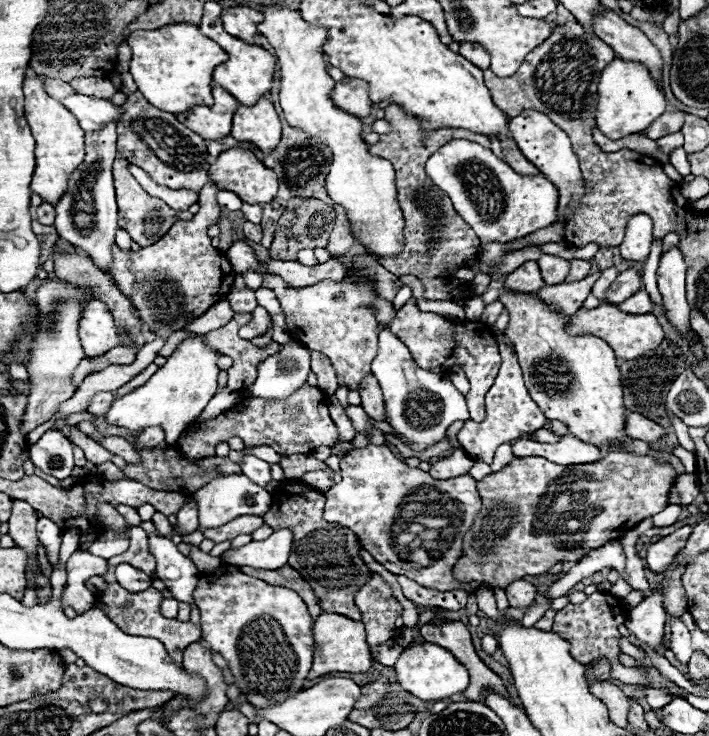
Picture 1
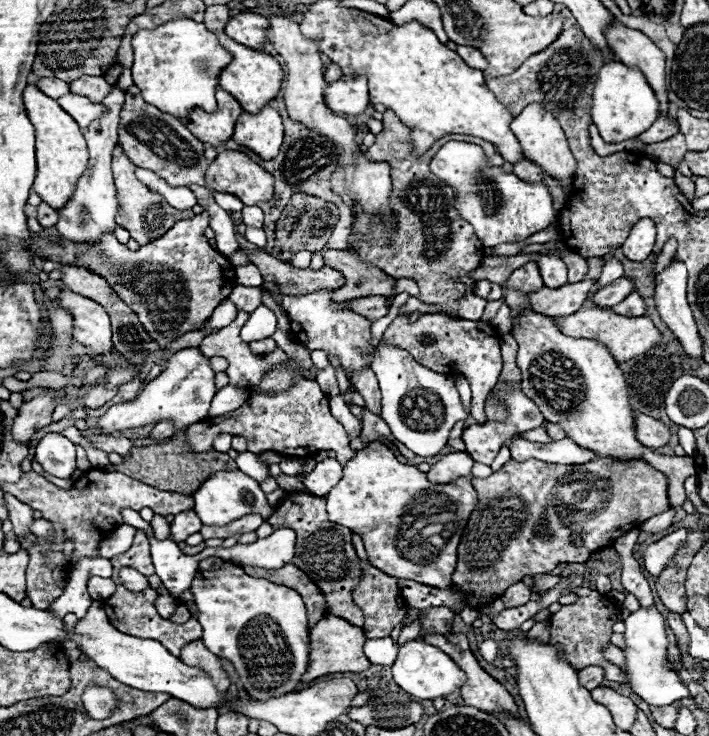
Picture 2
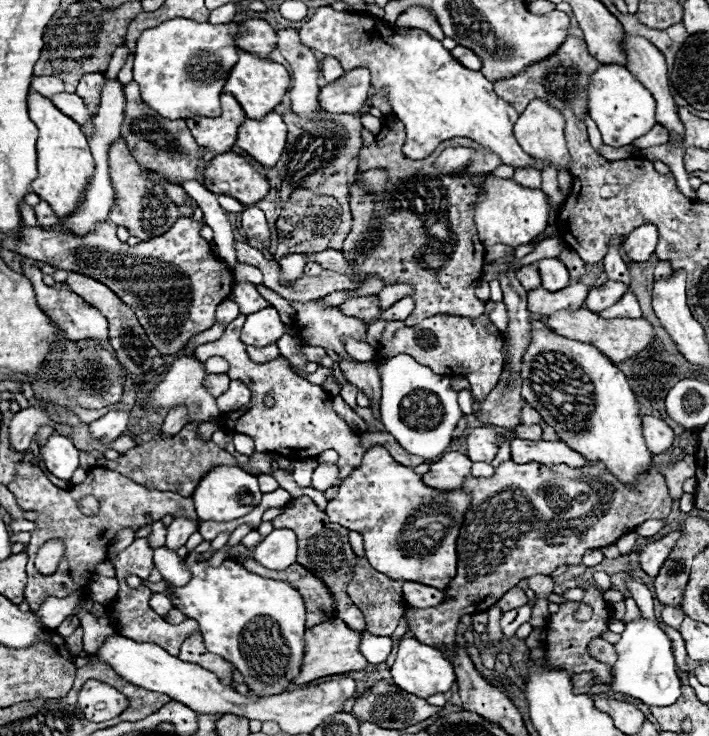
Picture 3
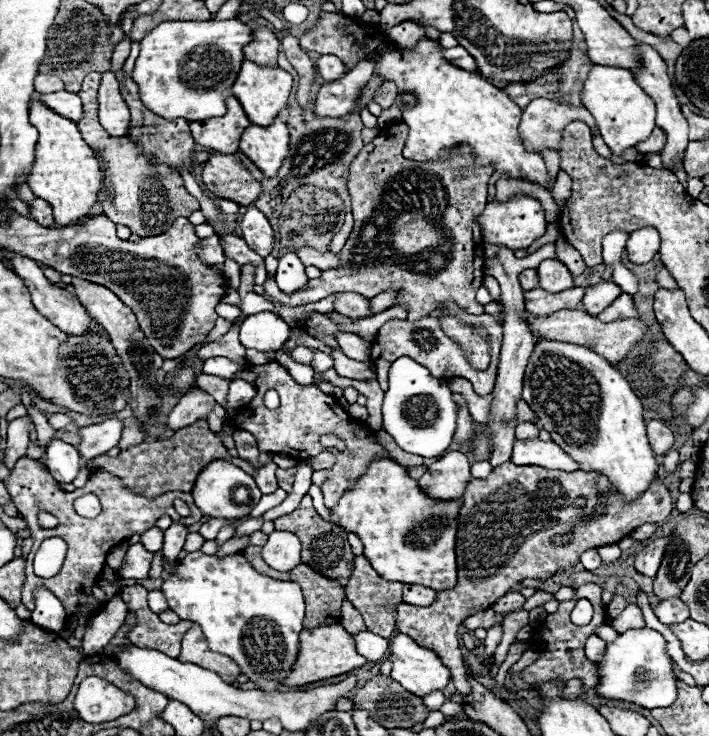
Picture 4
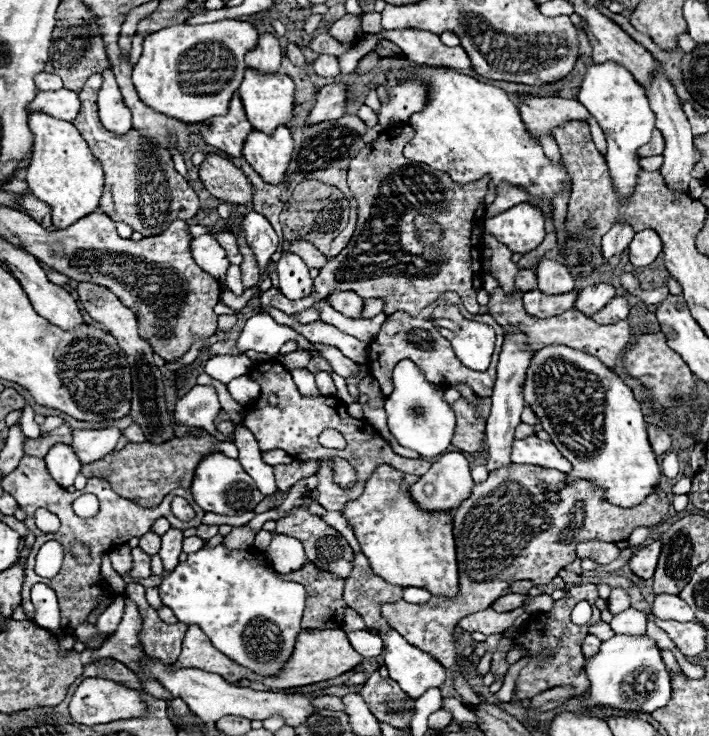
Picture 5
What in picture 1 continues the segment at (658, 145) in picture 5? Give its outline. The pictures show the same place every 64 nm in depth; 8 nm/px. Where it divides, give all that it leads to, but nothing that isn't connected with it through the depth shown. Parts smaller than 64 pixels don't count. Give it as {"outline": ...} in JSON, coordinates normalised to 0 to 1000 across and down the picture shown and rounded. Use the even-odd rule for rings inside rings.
{"outline":[[[959,149],[937,152],[931,160],[925,160],[925,166],[920,166],[911,185],[920,188],[920,190],[928,190],[931,185],[959,179],[959,171],[965,168],[965,160],[968,160],[968,152],[959,152]]]}

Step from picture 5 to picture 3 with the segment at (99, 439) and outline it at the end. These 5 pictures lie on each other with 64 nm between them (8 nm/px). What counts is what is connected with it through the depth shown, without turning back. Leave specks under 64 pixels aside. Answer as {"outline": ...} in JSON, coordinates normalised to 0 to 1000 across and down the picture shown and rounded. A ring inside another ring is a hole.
{"outline":[[[155,557],[152,563],[147,563],[144,568],[127,573],[127,587],[133,595],[144,595],[150,601],[158,601],[161,595],[166,595],[181,576],[189,571],[186,560],[175,560],[175,557]]]}

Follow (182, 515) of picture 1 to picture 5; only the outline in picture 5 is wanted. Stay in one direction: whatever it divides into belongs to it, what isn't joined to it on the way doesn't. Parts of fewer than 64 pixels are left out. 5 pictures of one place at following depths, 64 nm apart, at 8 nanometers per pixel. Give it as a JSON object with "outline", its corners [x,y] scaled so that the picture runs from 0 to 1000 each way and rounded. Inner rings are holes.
{"outline":[[[240,717],[228,728],[228,745],[223,753],[231,761],[231,772],[237,777],[243,777],[251,766],[251,755],[257,750],[257,734],[260,734],[260,726],[257,726],[257,720],[248,720],[248,717]]]}

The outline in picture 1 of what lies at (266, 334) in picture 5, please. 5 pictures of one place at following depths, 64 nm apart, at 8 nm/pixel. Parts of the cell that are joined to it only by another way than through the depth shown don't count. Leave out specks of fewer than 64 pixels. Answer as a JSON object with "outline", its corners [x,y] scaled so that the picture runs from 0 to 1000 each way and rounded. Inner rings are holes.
{"outline":[[[364,416],[358,424],[355,424],[355,438],[350,440],[350,443],[344,443],[344,446],[339,446],[339,457],[341,459],[361,459],[361,457],[370,457],[370,454],[375,454],[375,448],[378,448],[378,443],[381,443],[381,429],[378,429],[378,424],[370,418],[370,416]]]}

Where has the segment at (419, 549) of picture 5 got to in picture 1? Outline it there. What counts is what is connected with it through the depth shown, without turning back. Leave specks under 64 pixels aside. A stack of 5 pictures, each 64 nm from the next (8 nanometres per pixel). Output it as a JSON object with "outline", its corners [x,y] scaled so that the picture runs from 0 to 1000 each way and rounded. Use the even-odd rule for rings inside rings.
{"outline":[[[519,603],[511,611],[494,611],[480,625],[482,655],[468,658],[460,666],[460,688],[457,688],[457,707],[477,709],[491,715],[496,723],[505,726],[508,739],[536,764],[544,774],[556,780],[570,780],[587,788],[598,799],[609,802],[653,800],[661,807],[669,806],[677,796],[673,791],[643,791],[638,772],[652,753],[652,734],[654,726],[666,717],[671,698],[677,696],[677,674],[671,666],[671,652],[663,644],[635,649],[635,652],[612,652],[604,641],[592,636],[578,636],[567,625],[561,625],[544,605],[530,606]],[[623,698],[652,698],[649,723],[643,726],[640,742],[629,747],[618,764],[601,772],[587,772],[578,764],[567,761],[556,747],[556,728],[559,728],[559,709],[578,709],[584,701],[623,701]]]}

